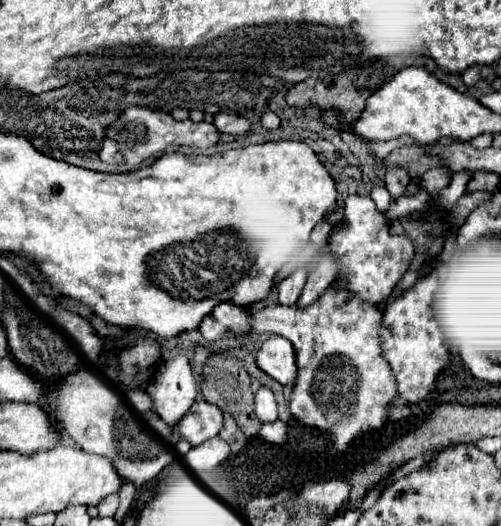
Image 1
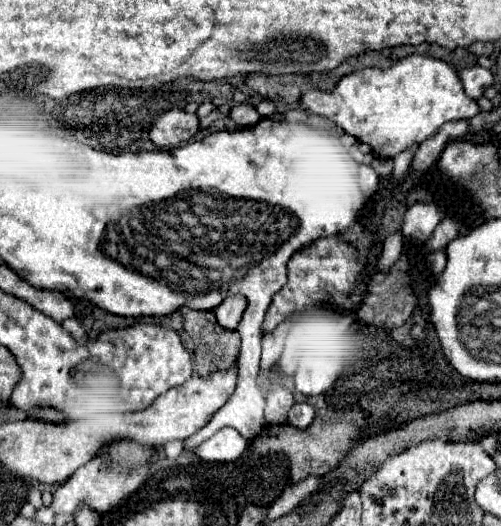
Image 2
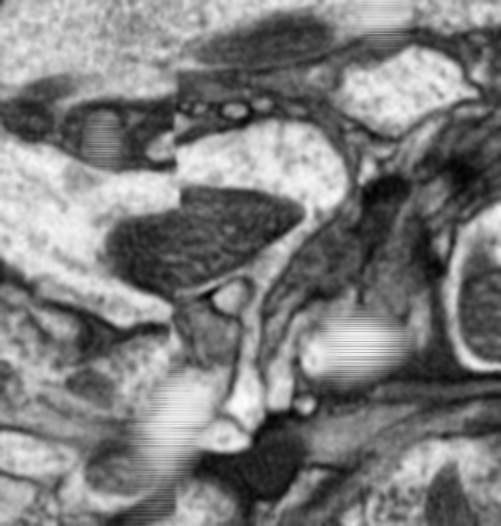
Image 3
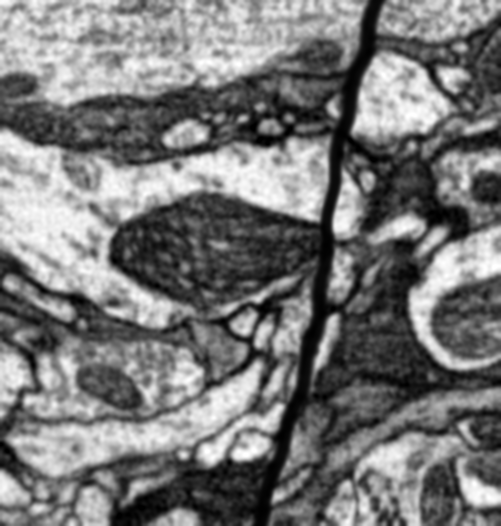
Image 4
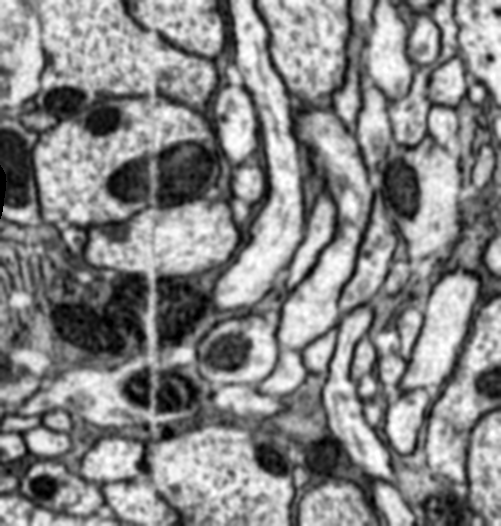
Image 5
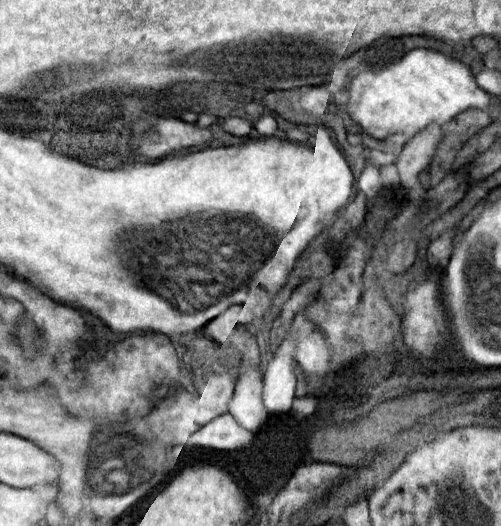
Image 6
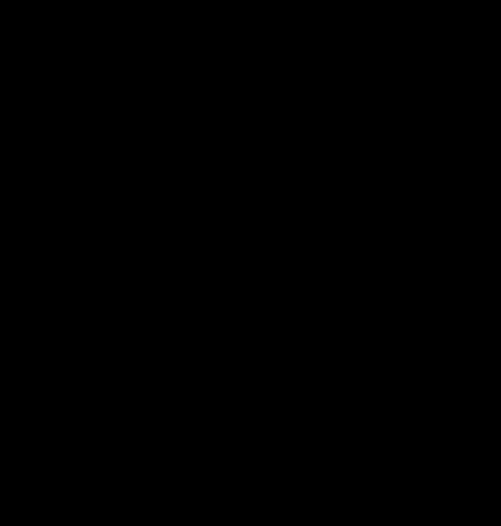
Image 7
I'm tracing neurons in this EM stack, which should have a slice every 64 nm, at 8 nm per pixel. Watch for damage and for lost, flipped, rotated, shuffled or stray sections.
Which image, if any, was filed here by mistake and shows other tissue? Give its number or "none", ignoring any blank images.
5

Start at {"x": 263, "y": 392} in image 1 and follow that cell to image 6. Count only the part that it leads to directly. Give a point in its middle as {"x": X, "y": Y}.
{"x": 280, "y": 380}

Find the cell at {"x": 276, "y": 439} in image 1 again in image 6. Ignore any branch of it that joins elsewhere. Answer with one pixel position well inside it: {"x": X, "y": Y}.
{"x": 305, "y": 407}

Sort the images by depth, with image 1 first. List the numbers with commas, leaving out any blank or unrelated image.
1, 6, 3, 2, 4

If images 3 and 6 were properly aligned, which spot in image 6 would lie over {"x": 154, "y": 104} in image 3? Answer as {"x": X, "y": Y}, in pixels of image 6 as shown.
{"x": 154, "y": 94}

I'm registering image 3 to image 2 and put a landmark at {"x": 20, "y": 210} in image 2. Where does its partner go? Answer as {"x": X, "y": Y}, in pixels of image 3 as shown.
{"x": 25, "y": 221}

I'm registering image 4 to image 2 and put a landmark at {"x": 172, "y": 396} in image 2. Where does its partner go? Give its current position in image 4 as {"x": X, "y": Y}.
{"x": 187, "y": 405}

